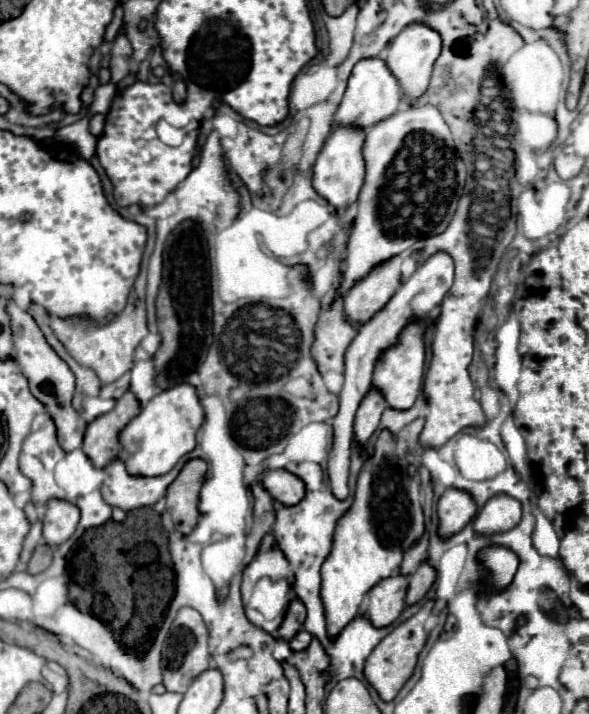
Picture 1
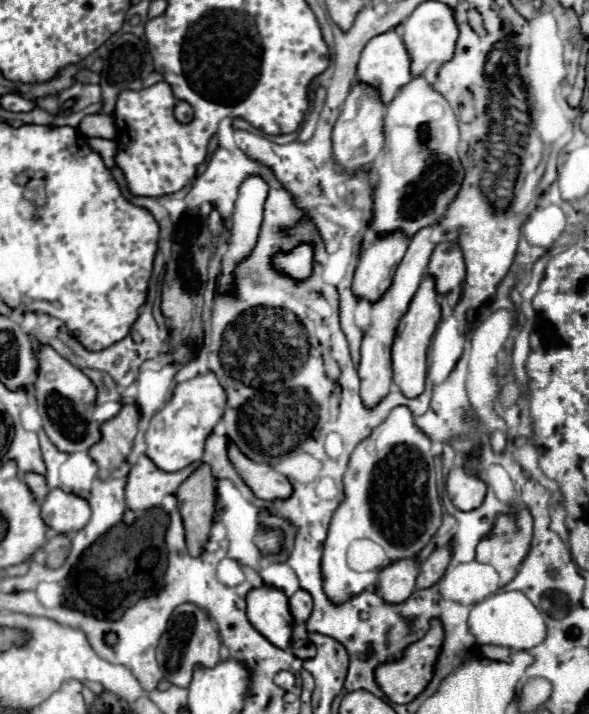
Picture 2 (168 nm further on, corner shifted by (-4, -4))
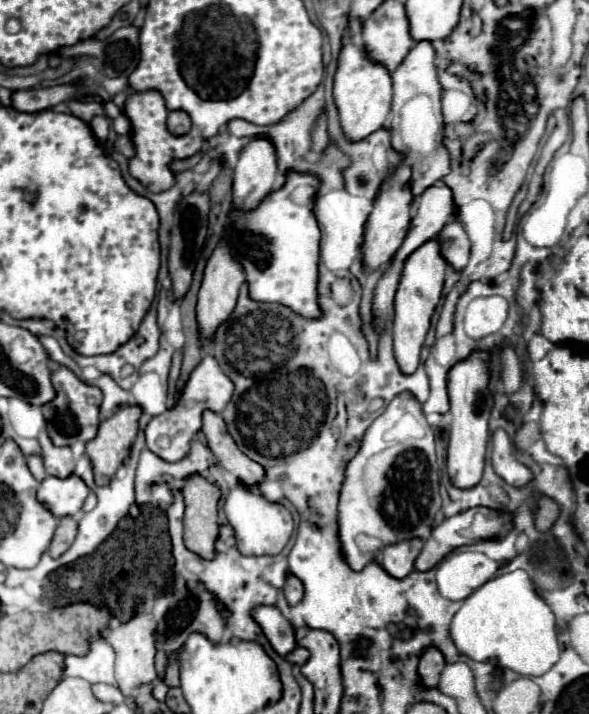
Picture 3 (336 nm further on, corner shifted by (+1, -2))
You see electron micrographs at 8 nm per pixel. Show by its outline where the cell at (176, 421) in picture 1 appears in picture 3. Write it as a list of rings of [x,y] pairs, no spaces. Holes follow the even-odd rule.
[[[205,356],[201,360],[201,364],[191,372],[189,382],[187,382],[179,402],[171,410],[155,416],[149,422],[149,426],[145,428],[145,438],[147,438],[149,450],[155,452],[157,456],[161,456],[167,462],[177,462],[183,456],[187,456],[189,446],[191,446],[191,438],[201,430],[203,410],[209,408],[213,412],[221,412],[225,408],[225,404],[231,400],[233,390],[235,390],[235,386],[231,382],[231,378],[221,370],[217,358]]]

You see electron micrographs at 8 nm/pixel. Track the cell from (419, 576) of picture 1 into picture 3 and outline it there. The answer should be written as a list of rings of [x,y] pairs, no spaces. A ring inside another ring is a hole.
[[[461,512],[451,518],[445,518],[439,526],[435,526],[431,538],[425,540],[425,546],[415,560],[415,568],[417,570],[431,570],[455,548],[465,546],[465,544],[473,544],[475,540],[469,540],[469,538],[463,538],[457,534],[459,528],[465,528],[469,524],[469,516],[471,514]]]

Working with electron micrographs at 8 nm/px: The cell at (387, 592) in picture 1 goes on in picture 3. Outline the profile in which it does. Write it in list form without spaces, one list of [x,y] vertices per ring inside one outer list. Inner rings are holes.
[[[421,538],[389,544],[381,550],[381,564],[391,576],[405,578],[415,568],[415,558],[419,556],[421,548],[423,548]]]

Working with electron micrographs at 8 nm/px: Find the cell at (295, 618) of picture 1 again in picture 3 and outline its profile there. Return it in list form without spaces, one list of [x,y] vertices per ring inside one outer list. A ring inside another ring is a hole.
[[[289,574],[287,580],[285,580],[285,586],[283,586],[283,594],[285,594],[285,598],[287,598],[287,602],[291,606],[299,604],[301,598],[303,598],[303,584],[301,584],[301,580],[297,576]]]

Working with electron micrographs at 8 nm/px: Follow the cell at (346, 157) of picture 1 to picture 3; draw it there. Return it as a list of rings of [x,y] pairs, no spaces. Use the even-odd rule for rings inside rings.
[[[351,34],[343,36],[343,46],[339,52],[339,64],[335,72],[335,84],[333,84],[333,98],[339,108],[339,118],[343,122],[343,130],[347,138],[361,140],[367,134],[383,128],[389,110],[391,110],[391,72],[369,58],[365,52],[365,46],[355,44]]]

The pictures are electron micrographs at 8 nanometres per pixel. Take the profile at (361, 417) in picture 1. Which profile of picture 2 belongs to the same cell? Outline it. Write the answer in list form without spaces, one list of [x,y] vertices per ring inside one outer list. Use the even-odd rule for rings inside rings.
[[[422,228],[408,246],[408,252],[396,270],[392,288],[376,302],[372,304],[372,328],[364,334],[362,340],[362,350],[360,350],[360,366],[358,366],[358,376],[360,376],[360,398],[368,410],[376,408],[392,390],[392,366],[390,366],[390,348],[394,340],[394,328],[400,320],[400,316],[408,310],[408,304],[412,296],[416,294],[422,278],[426,276],[428,260],[432,256],[434,244],[430,242],[430,232],[432,228]]]

